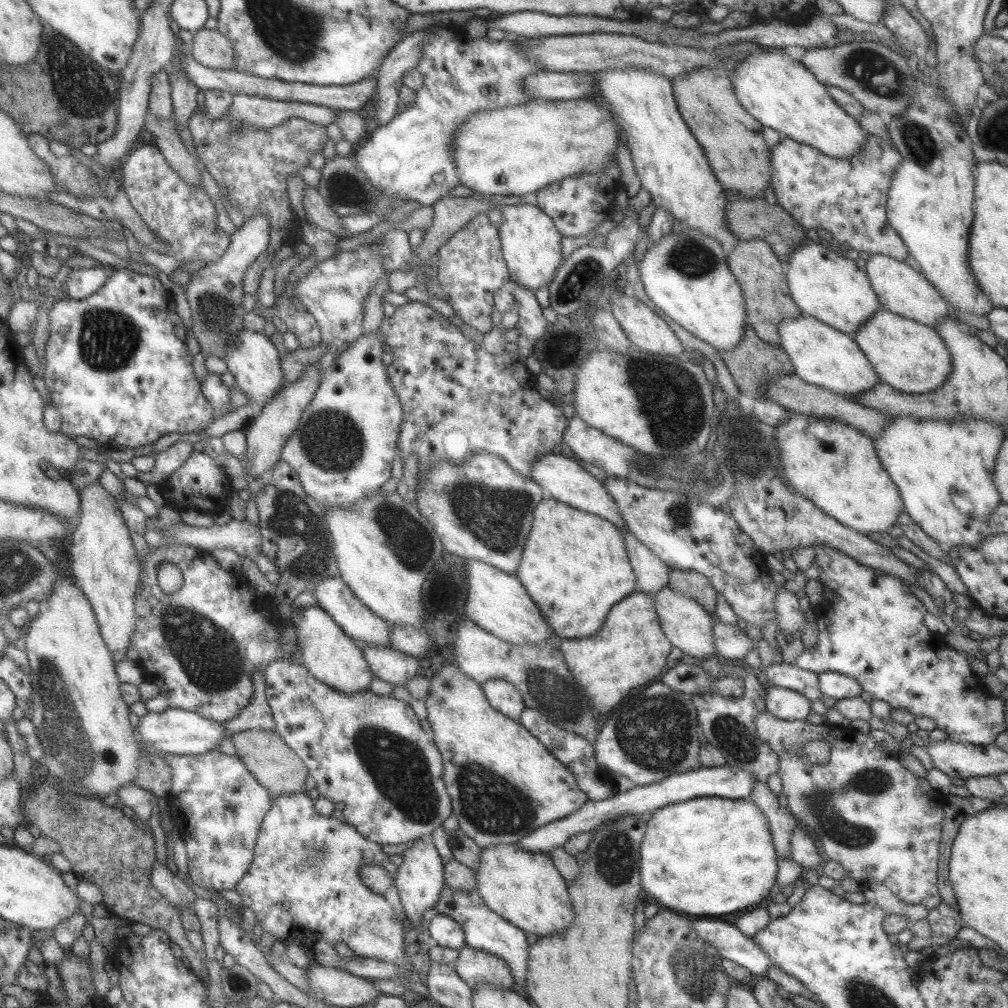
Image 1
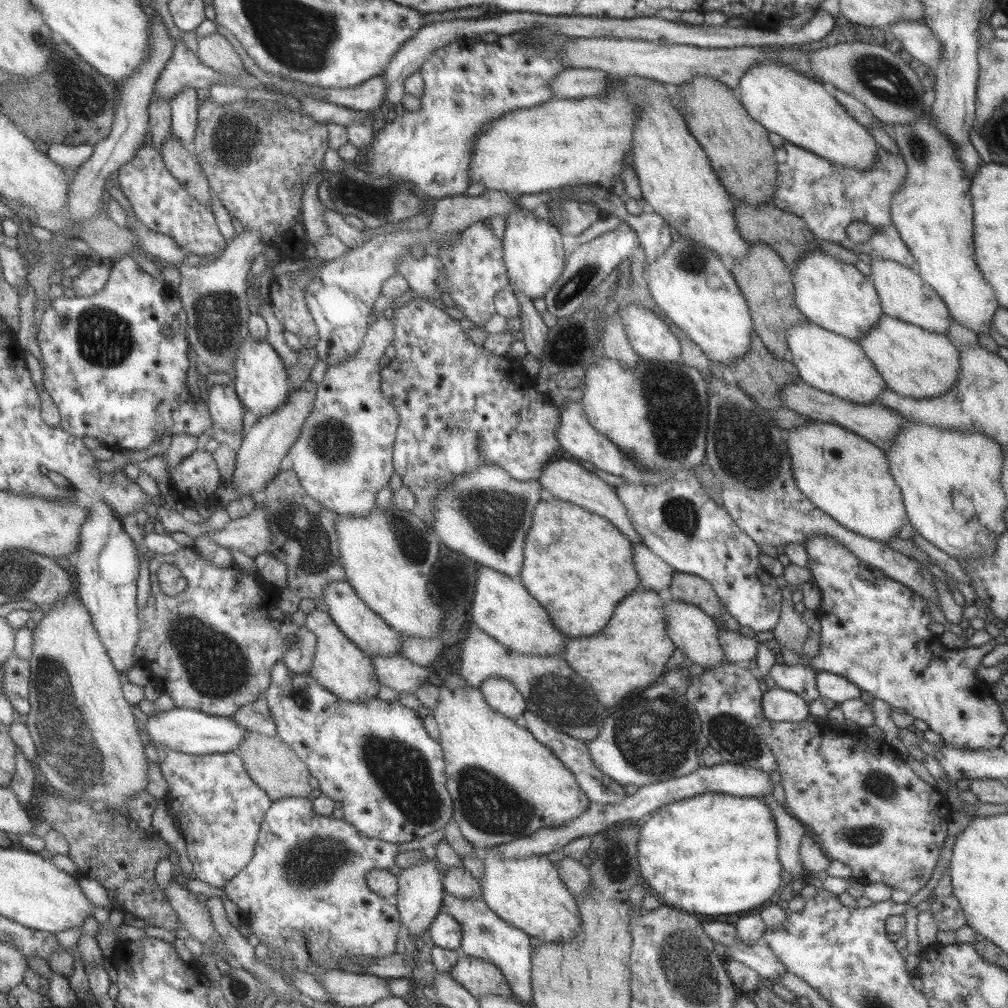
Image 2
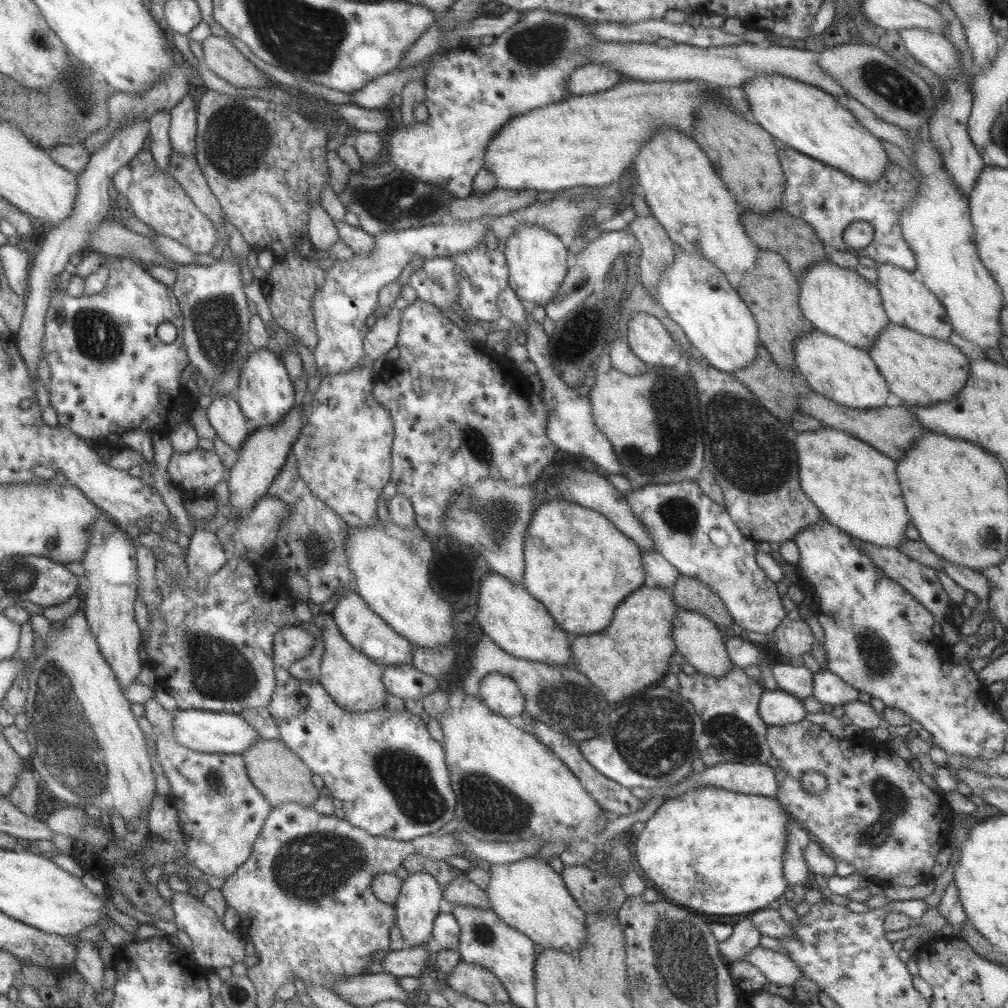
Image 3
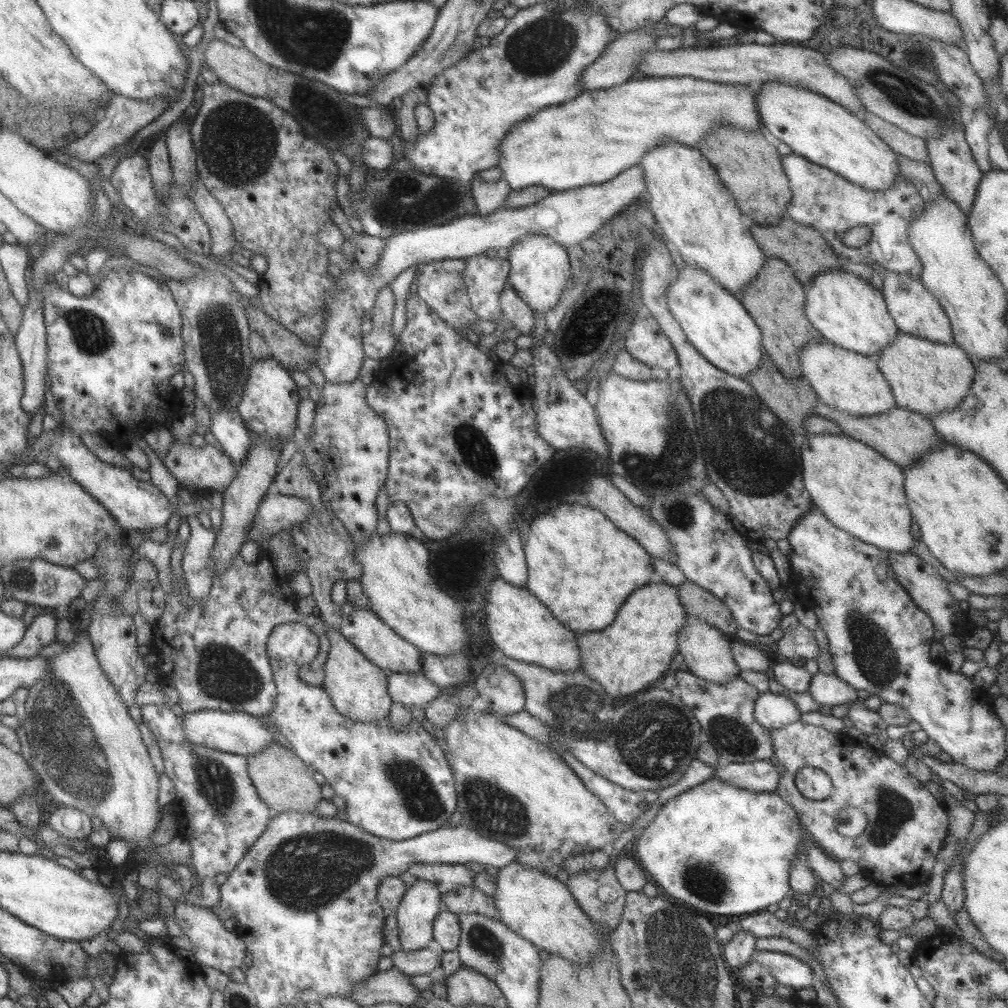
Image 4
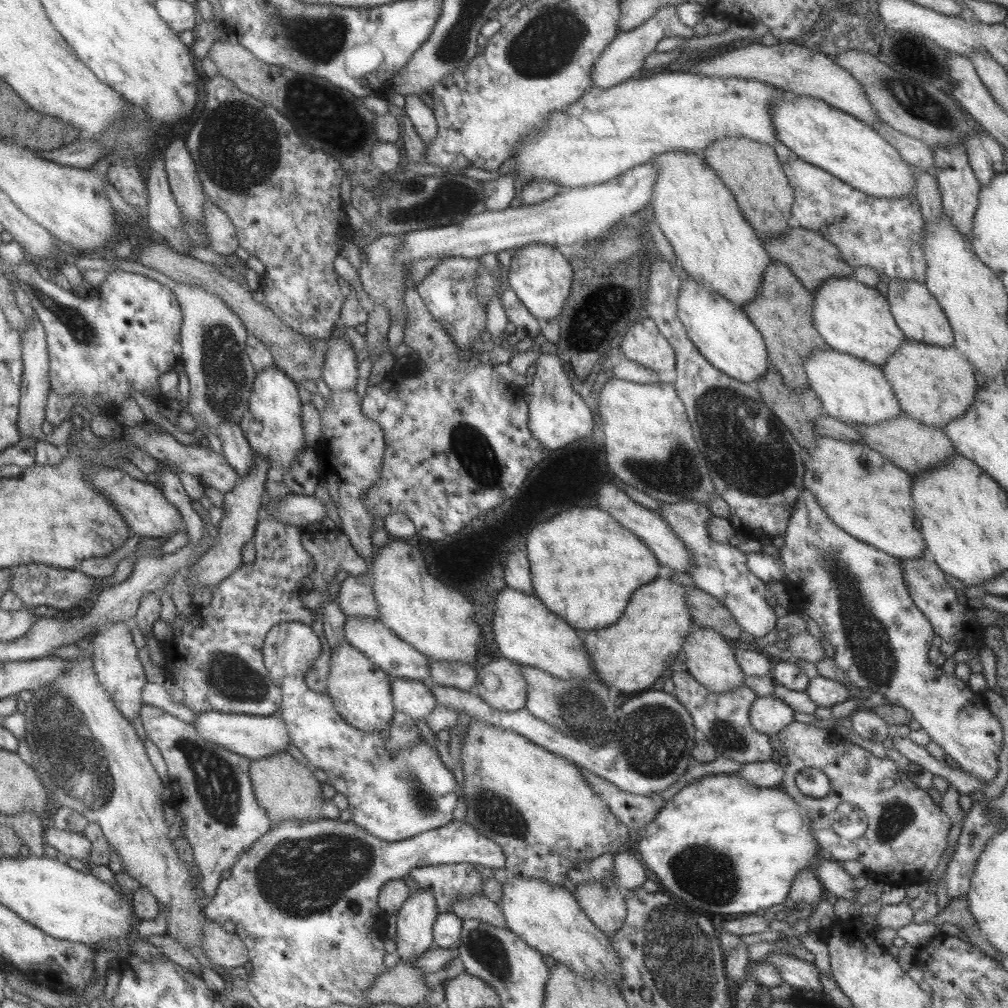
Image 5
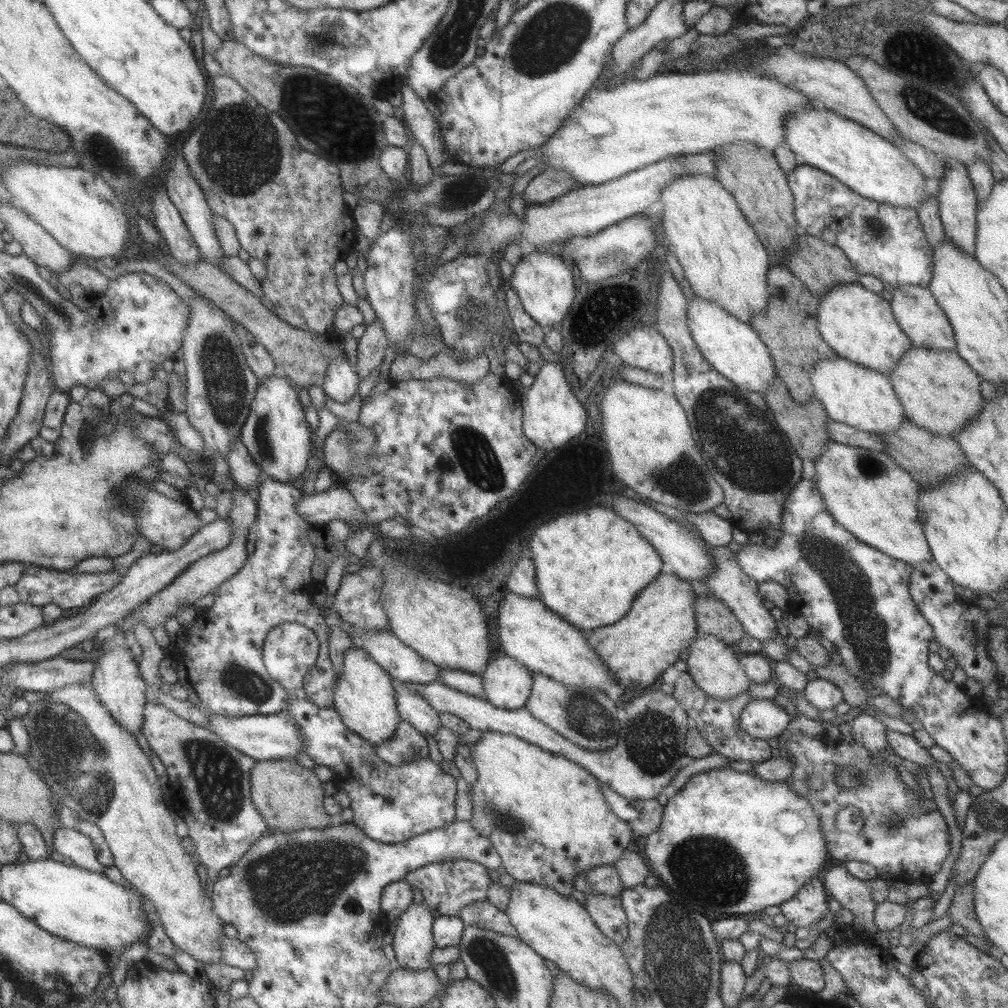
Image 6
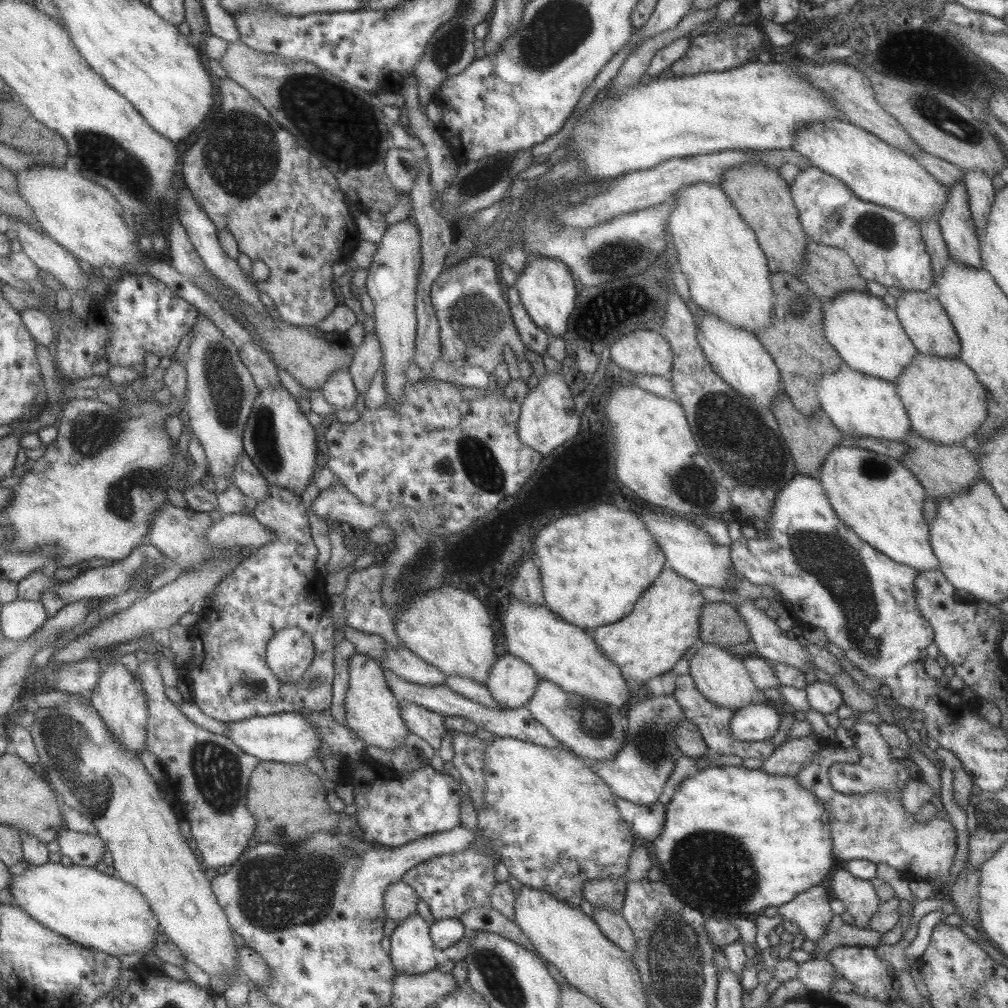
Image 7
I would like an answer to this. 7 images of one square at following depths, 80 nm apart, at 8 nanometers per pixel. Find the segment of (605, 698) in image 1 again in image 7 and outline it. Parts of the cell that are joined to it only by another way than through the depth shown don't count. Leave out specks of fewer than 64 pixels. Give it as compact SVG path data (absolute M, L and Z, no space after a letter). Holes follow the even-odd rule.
M662 568L657 578L645 592L641 593L641 597L633 606L633 612L629 612L629 616L625 616L623 620L615 624L605 624L605 626L595 628L591 636L592 642L600 648L601 654L607 660L619 668L622 678L630 685L661 676L672 671L675 663L681 659L687 648L697 641L700 642L699 612L704 603L706 601L703 600L699 587L695 583L679 576L673 569Z

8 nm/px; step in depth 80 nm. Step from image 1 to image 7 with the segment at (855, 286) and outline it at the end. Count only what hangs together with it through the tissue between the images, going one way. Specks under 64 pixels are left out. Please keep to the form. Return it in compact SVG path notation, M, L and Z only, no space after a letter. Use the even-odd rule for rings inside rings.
M850 290L823 302L822 319L827 342L838 352L847 368L865 376L895 382L918 356L894 309L887 307L881 297L871 295L869 291Z

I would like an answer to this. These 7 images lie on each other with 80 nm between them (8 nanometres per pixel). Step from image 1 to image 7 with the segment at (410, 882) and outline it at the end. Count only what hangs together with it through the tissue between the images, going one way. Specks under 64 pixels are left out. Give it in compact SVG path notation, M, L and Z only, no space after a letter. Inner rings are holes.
M417 912L397 922L390 934L388 954L396 974L423 974L436 968L428 928Z

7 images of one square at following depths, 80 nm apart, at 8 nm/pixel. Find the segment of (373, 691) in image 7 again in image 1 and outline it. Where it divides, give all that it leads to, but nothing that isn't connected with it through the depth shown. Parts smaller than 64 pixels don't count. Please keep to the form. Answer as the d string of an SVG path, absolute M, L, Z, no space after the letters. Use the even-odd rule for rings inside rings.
M309 606L303 608L301 618L295 623L296 638L301 649L299 660L314 680L345 694L368 690L374 677L363 658L361 645L345 635L329 614L319 606Z

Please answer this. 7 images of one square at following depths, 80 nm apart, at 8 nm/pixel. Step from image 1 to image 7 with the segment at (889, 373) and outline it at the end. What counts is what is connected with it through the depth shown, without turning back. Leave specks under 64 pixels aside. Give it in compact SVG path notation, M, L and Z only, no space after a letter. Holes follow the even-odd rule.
M918 353L894 385L897 397L908 414L912 431L937 444L963 444L974 436L987 416L984 386L959 357L941 358Z

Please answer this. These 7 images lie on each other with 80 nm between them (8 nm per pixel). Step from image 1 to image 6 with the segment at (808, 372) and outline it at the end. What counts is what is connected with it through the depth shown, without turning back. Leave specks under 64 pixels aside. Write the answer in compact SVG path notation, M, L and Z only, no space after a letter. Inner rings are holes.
M840 356L814 364L810 376L814 397L820 400L830 420L874 434L891 434L906 419L903 407L892 390L888 375L863 368Z

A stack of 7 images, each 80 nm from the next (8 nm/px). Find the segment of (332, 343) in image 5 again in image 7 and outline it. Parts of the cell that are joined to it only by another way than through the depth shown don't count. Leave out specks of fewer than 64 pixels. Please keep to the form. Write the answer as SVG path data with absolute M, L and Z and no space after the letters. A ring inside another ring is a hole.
M347 368L331 374L318 391L334 410L349 410L357 400L355 386Z

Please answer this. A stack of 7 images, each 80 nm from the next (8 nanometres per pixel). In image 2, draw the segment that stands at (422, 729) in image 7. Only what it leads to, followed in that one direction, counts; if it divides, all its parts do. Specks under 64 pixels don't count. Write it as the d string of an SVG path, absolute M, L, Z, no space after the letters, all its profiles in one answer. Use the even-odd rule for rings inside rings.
M401 655L370 659L380 686L387 686L398 694L416 692L420 686L429 683L429 670L413 664Z

